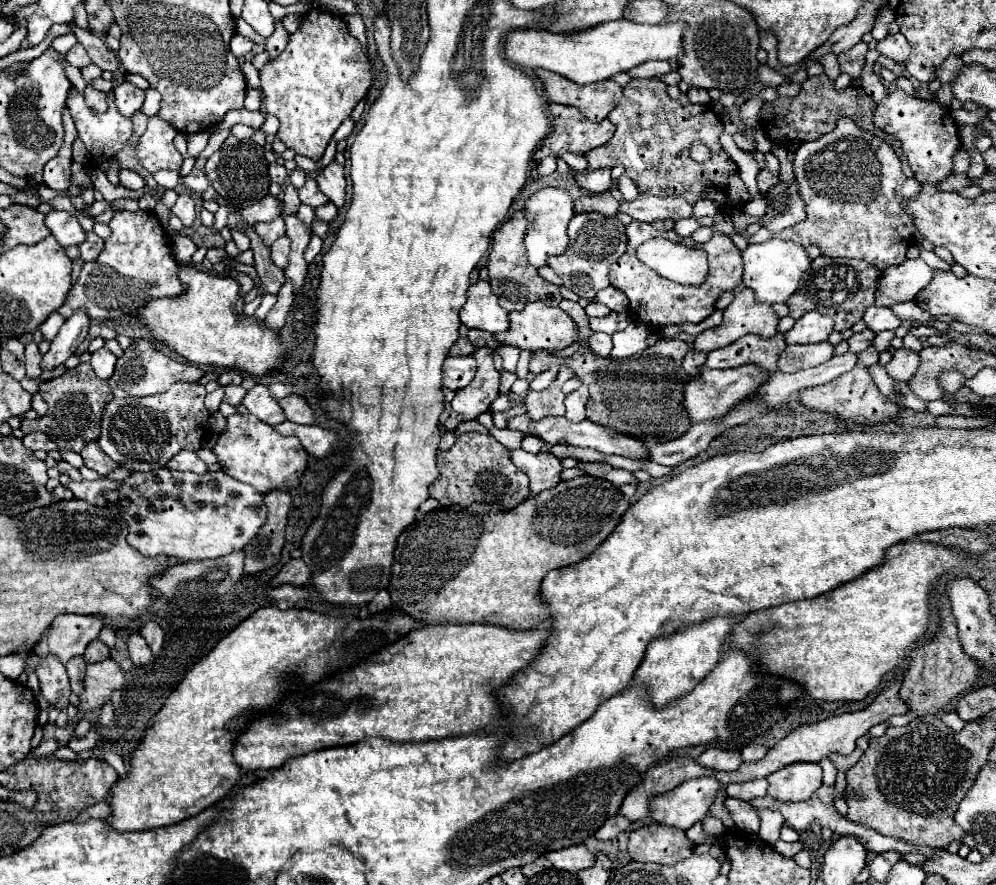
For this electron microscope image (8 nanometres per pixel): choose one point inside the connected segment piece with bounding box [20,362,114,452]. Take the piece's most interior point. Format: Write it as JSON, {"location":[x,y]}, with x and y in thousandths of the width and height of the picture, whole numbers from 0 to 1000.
{"location":[76,452]}

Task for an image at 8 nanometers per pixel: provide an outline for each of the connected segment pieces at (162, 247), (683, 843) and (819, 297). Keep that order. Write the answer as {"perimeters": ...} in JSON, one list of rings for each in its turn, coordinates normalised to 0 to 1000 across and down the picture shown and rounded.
{"perimeters":[[[[114,240],[110,249],[110,269],[96,294],[86,296],[78,316],[72,321],[64,348],[74,353],[84,346],[92,362],[110,362],[122,355],[137,355],[151,339],[175,337],[185,330],[179,314],[181,301],[173,289],[171,271],[163,253],[153,240]]],[[[651,931],[633,942],[631,963],[633,969],[641,974],[677,976],[693,967],[695,954],[685,938],[667,931]]],[[[823,289],[815,294],[815,303],[811,310],[807,310],[807,316],[803,316],[803,325],[789,339],[793,348],[793,357],[801,362],[809,353],[817,350],[817,353],[833,357],[839,364],[841,375],[855,371],[859,364],[863,364],[867,348],[878,344],[882,314],[884,314],[884,307],[876,303],[871,296]]]]}

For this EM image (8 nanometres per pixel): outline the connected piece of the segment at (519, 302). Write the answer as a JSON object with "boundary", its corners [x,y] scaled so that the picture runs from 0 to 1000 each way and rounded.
{"boundary":[[[520,242],[518,246],[510,249],[508,253],[504,253],[498,262],[496,262],[496,273],[494,273],[494,282],[488,296],[490,310],[492,310],[492,323],[494,330],[500,334],[502,346],[508,348],[510,353],[514,350],[524,350],[528,344],[538,341],[538,339],[546,339],[548,344],[560,346],[564,334],[562,334],[562,325],[548,319],[538,303],[534,303],[528,294],[526,294],[526,262],[530,258],[530,246],[526,242]]]}

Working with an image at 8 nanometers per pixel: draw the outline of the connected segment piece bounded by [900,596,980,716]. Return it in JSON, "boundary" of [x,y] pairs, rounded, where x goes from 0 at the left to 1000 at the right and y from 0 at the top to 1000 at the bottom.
{"boundary":[[[950,673],[944,676],[944,696],[946,696],[946,714],[928,732],[916,737],[916,750],[908,764],[904,789],[910,798],[914,798],[914,805],[920,805],[922,809],[946,809],[950,805],[950,798],[960,791],[962,786],[976,780],[982,766],[984,753],[980,746],[970,741],[966,737],[964,723],[962,723],[962,710],[960,701],[954,689],[954,680]]]}

